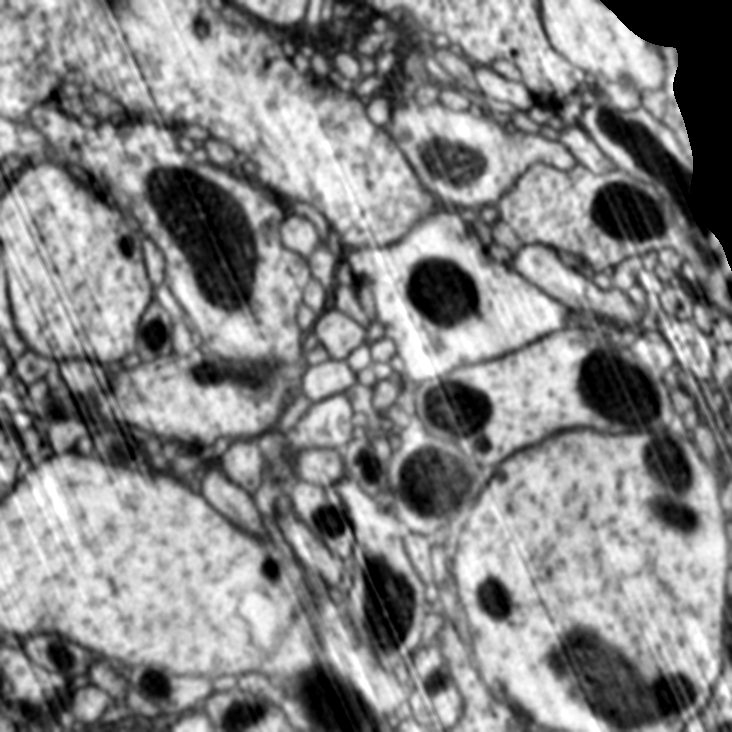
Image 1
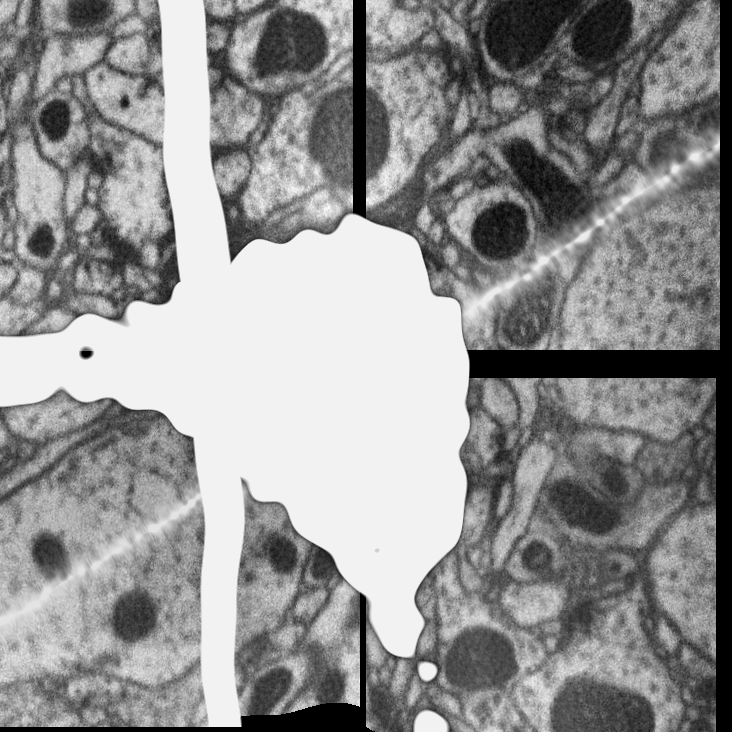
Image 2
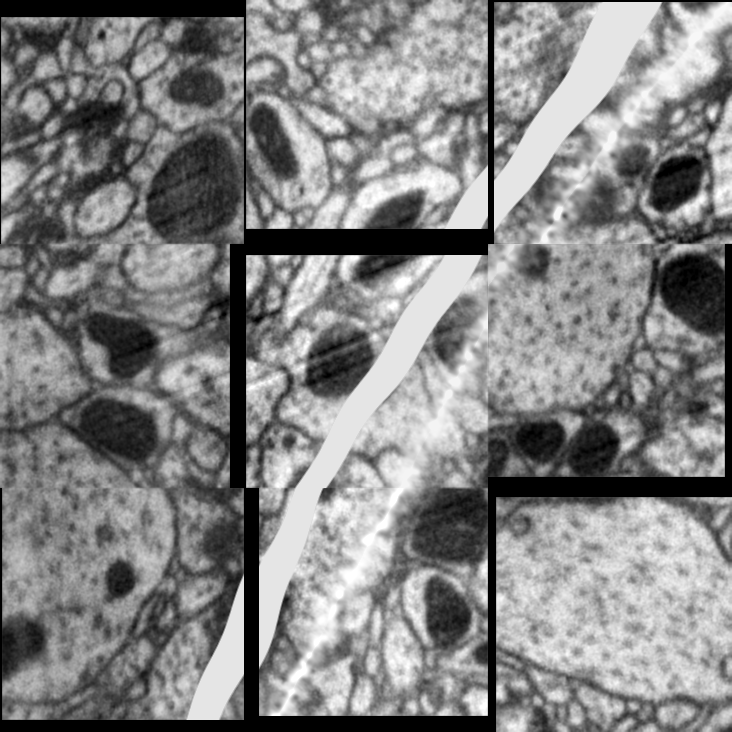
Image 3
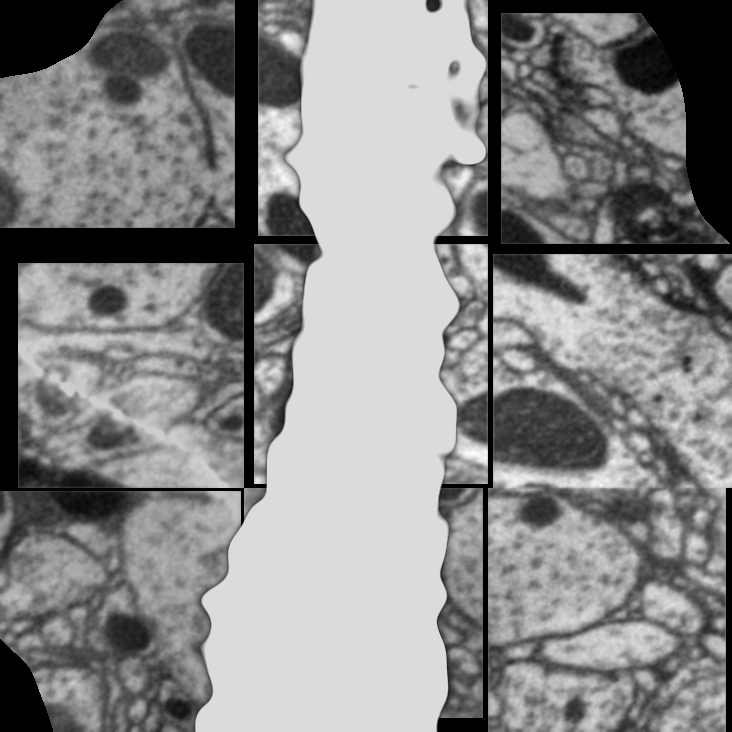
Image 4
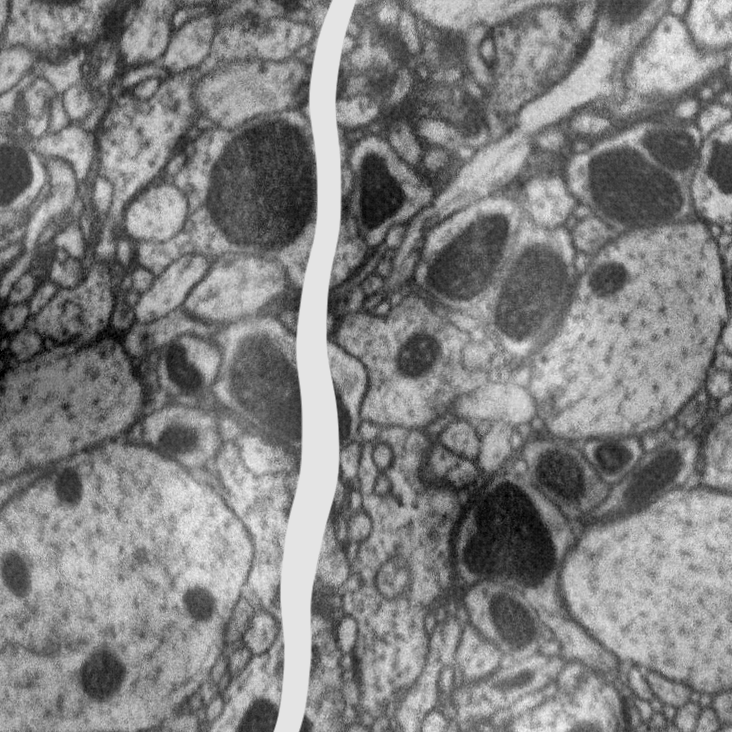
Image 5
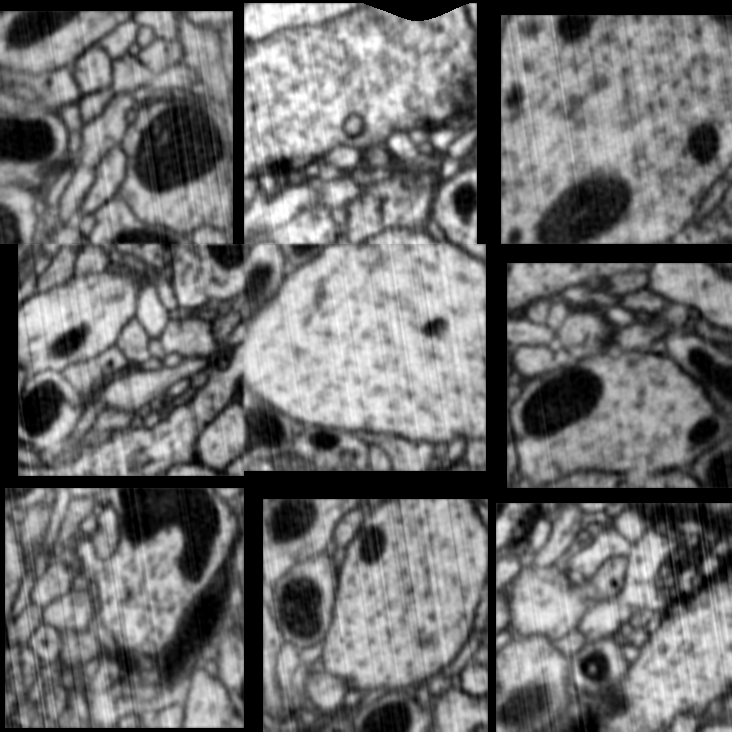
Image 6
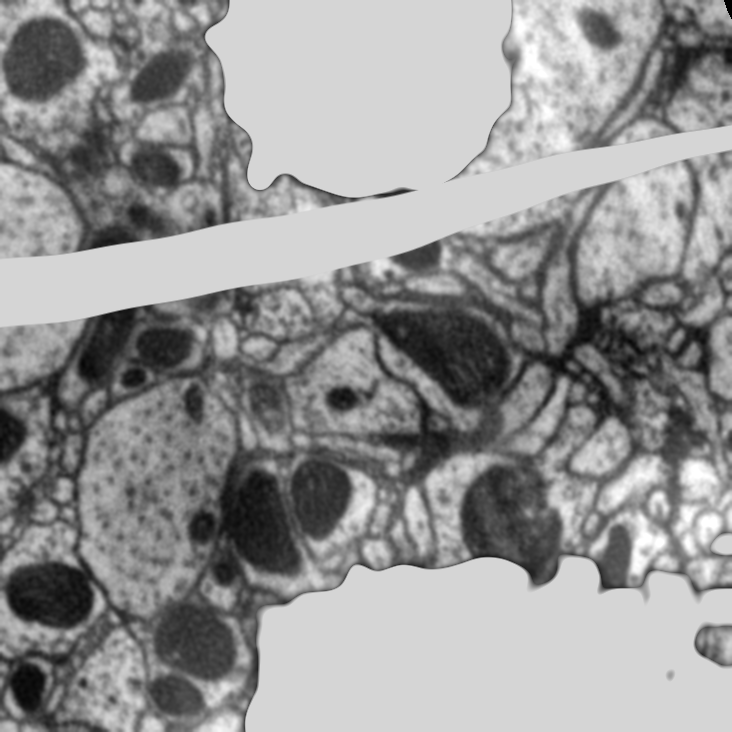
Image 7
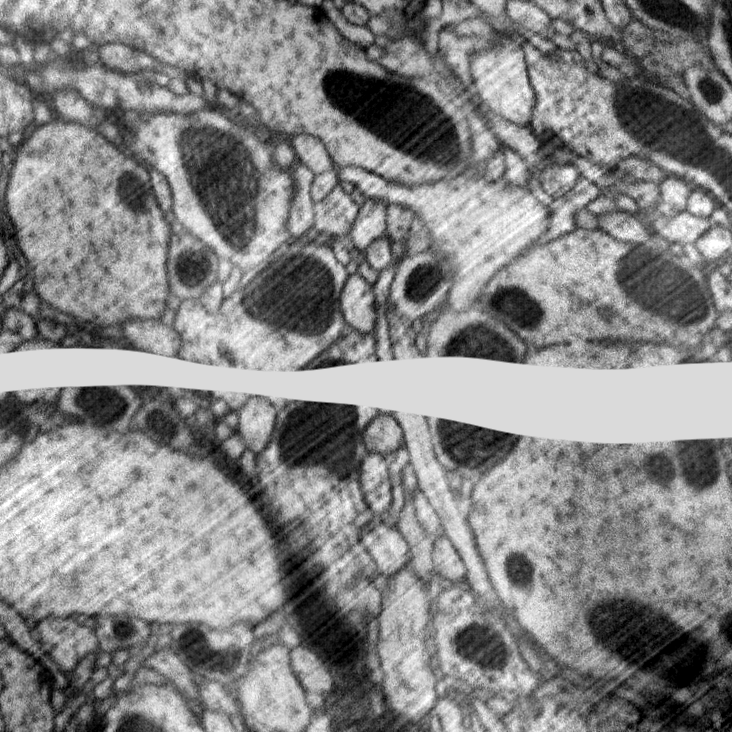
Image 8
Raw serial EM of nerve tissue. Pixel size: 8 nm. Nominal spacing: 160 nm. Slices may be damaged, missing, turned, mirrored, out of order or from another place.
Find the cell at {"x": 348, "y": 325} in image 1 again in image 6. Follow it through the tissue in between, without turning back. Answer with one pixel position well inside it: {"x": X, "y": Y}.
{"x": 94, "y": 72}

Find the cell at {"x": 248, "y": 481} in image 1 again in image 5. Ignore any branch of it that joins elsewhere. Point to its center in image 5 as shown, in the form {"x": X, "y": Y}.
{"x": 459, "y": 437}

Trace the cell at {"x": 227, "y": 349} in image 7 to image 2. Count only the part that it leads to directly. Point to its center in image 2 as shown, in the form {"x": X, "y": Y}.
{"x": 532, "y": 467}

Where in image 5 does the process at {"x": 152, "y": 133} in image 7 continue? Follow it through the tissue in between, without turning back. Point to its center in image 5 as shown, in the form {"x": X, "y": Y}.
{"x": 478, "y": 660}

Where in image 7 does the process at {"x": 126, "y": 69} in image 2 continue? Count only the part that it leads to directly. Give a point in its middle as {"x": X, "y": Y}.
{"x": 708, "y": 531}

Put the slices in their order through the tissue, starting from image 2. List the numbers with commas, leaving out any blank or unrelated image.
2, 7, 5, 3, 6, 8, 4, 1

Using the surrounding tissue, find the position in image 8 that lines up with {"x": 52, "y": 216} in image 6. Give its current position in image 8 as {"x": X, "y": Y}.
{"x": 416, "y": 347}

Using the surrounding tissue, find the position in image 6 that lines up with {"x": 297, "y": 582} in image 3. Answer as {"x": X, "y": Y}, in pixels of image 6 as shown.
{"x": 109, "y": 607}

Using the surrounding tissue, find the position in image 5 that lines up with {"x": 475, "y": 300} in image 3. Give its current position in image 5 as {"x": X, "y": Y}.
{"x": 538, "y": 274}

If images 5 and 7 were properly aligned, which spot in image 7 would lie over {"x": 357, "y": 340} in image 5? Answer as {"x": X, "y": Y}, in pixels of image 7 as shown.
{"x": 399, "y": 404}

